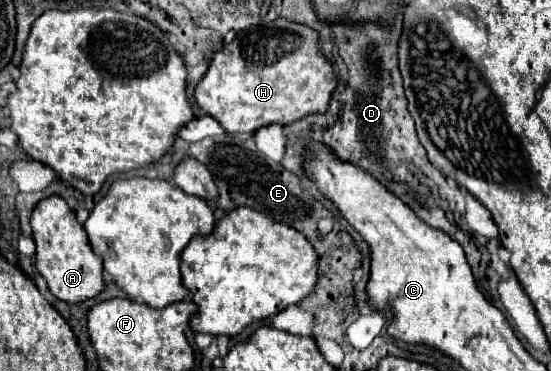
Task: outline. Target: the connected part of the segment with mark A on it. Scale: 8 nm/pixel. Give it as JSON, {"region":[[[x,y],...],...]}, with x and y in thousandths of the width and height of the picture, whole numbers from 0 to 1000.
{"region":[[[96,523],[67,544],[56,571],[56,615],[67,663],[64,722],[82,749],[96,798],[114,814],[136,819],[169,803],[187,782],[187,701],[165,674],[151,604],[140,598],[136,571],[111,528]]]}

